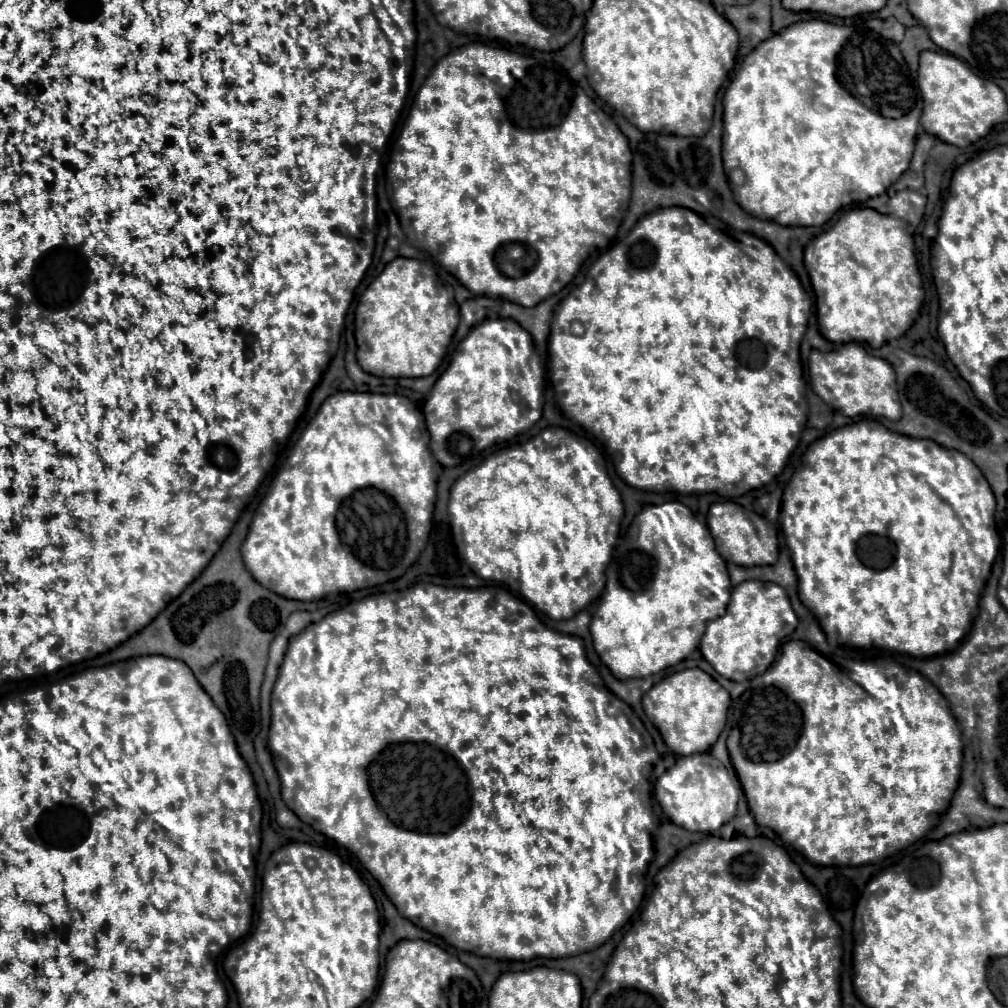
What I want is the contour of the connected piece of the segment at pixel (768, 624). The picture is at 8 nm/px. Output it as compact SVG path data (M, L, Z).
M750 579L732 589L732 599L726 615L708 621L700 641L700 651L722 677L732 681L748 681L772 665L780 639L790 635L796 625L798 617L782 587L776 583Z

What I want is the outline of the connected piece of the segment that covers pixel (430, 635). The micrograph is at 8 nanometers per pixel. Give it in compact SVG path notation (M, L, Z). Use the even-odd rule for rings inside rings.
M418 583L418 585L403 591L392 591L392 593L379 593L368 596L363 598L362 601L350 603L350 605L326 615L318 623L308 625L304 633L292 637L290 647L288 647L286 657L284 657L284 663L280 667L274 691L272 691L272 725L270 725L270 733L268 733L268 749L270 749L272 757L274 757L274 765L276 765L276 771L280 775L280 781L282 781L282 799L284 799L284 803L304 823L308 823L316 831L324 833L326 837L330 837L336 843L340 843L346 849L350 849L364 863L364 867L378 879L378 883L384 887L388 899L396 905L398 913L404 919L412 921L414 925L418 925L418 927L422 927L422 929L426 929L430 933L434 933L434 925L436 925L436 935L440 935L446 943L450 943L456 949L462 949L462 951L468 951L468 953L474 953L474 955L480 957L512 959L512 961L528 961L528 959L534 959L534 957L545 957L548 959L570 957L570 955L586 953L586 951L592 951L592 949L600 947L616 929L620 929L622 925L628 923L641 907L640 903L642 903L642 895L644 895L642 875L644 875L648 863L654 857L652 832L656 828L656 822L652 813L653 790L650 783L652 767L658 761L658 753L654 749L654 741L646 733L646 729L642 727L642 723L636 717L636 713L622 699L618 699L614 693L610 693L606 689L606 685L602 683L602 679L596 673L596 669L584 657L582 639L580 637L572 637L572 635L562 635L558 631L552 631L552 629L544 627L542 621L536 617L534 609L528 603L520 601L518 597L508 593L506 589L502 591L502 587L459 589L459 587L442 587L442 585L434 585L434 583Z

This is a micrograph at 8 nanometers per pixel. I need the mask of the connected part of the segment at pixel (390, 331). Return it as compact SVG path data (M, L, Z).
M396 257L368 285L355 313L356 357L360 367L376 377L428 377L444 359L452 335L458 327L458 305L444 289L434 267L418 259Z

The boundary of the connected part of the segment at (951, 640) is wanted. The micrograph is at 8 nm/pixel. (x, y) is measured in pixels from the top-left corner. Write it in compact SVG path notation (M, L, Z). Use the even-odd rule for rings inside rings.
M864 419L864 421L836 429L832 433L828 433L826 437L820 437L818 441L814 441L808 447L804 467L792 475L790 483L784 489L779 520L786 537L786 545L792 553L792 563L794 563L796 575L798 575L800 601L816 615L830 645L846 641L856 647L880 647L880 649L908 653L912 657L934 657L934 655L944 655L944 653L954 651L962 643L966 633L972 629L972 621L978 613L978 593L986 581L980 561L992 563L992 559L996 557L996 549L998 549L994 509L996 509L996 499L994 499L994 493L992 493L988 481L964 453L954 451L954 449L944 449L942 445L938 445L930 439L914 439L914 437L892 433L882 423ZM964 573L968 573L968 581L972 581L972 589L976 589L976 593L972 593L964 587Z

